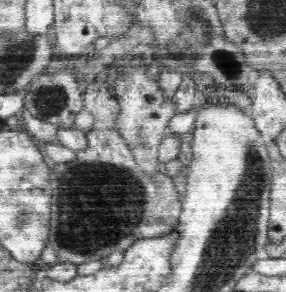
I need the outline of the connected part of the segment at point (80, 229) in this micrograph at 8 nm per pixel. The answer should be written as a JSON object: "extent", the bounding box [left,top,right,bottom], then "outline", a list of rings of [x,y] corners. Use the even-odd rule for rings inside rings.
{"extent":[40,82,182,265],"outline":[[[94,82],[83,94],[84,109],[93,113],[95,124],[87,133],[87,145],[76,151],[76,157],[66,163],[59,163],[50,174],[51,218],[48,243],[40,253],[40,259],[48,265],[68,262],[74,265],[92,260],[105,260],[115,251],[124,251],[143,237],[158,237],[175,230],[182,212],[181,197],[173,179],[163,173],[146,173],[139,168],[128,146],[115,129],[117,110],[120,109],[111,92],[103,83]]]}

